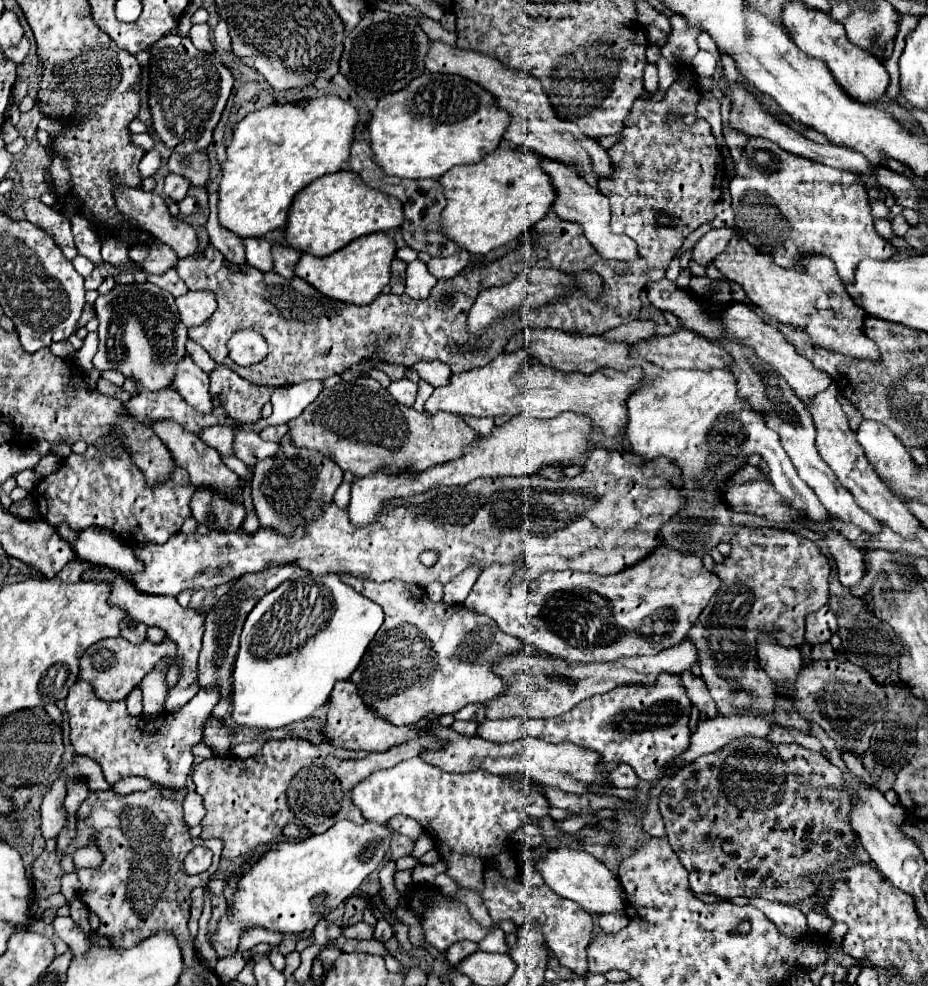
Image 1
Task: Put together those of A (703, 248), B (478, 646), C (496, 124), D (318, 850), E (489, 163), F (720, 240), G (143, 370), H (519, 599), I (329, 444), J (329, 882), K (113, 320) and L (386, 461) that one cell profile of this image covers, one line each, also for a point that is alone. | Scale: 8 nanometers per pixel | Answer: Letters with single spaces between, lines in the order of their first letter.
A F
B
C
D J
E
G K
H
I L

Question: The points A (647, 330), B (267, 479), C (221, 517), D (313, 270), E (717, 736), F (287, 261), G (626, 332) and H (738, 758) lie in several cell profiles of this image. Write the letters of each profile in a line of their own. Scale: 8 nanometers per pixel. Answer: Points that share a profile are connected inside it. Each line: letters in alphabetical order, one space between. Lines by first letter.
A G
B
C
D
E
F
H

